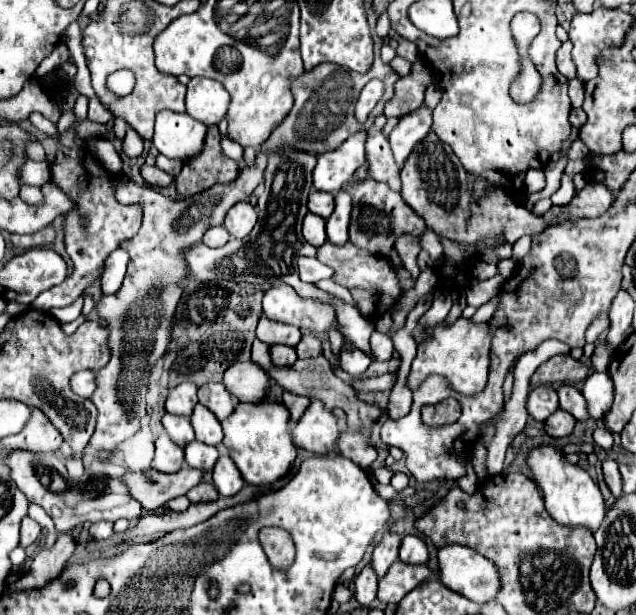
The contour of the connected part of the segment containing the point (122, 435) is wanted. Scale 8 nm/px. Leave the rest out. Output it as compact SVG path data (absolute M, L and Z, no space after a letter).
M261 152L261 154L257 154L257 164L253 168L243 168L241 174L231 184L217 184L211 190L205 190L201 194L195 194L195 196L189 196L189 198L183 198L183 200L169 198L169 196L165 196L161 192L155 192L149 186L139 186L139 184L135 184L131 180L125 180L125 182L117 184L117 188L115 188L117 202L121 202L121 204L135 204L135 202L143 204L143 226L141 226L137 238L121 242L121 248L131 258L129 266L127 266L125 280L123 280L123 286L115 294L101 296L99 302L97 302L97 314L107 324L107 328L111 330L109 332L111 360L109 360L109 364L105 368L95 370L97 372L97 388L95 388L93 396L91 396L91 402L99 410L97 428L95 428L95 434L91 438L91 446L99 454L103 454L103 456L113 454L115 448L123 440L135 436L139 432L139 428L141 428L139 420L137 420L137 406L139 406L137 398L147 388L145 384L149 384L145 368L151 362L163 360L165 354L167 354L167 346L171 342L171 328L175 324L175 308L177 308L179 298L181 298L181 294L185 290L185 280L189 278L189 266L185 266L185 250L191 250L197 242L201 242L207 228L223 224L225 214L233 204L237 204L241 200L249 200L255 186L263 180L265 164L267 164L267 154Z

